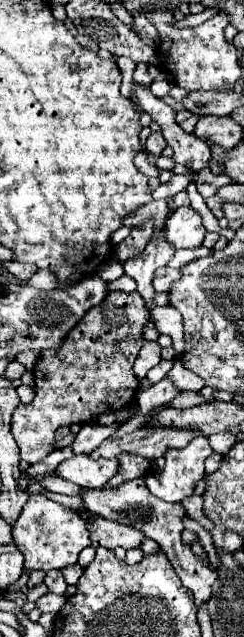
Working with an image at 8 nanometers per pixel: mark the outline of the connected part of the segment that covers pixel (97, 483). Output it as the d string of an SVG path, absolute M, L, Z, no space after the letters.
M74 455L66 461L60 463L60 467L56 467L56 475L70 481L70 483L76 483L80 487L86 487L86 489L104 489L108 479L112 475L116 475L118 471L118 459L98 459L94 461L90 455Z

